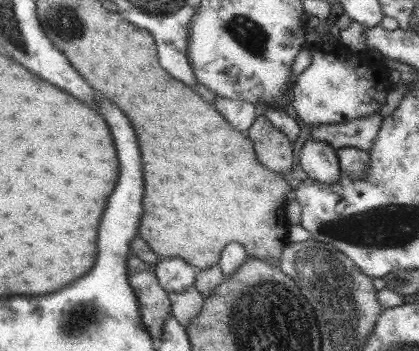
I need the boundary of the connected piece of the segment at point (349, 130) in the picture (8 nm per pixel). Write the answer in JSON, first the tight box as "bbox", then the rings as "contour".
{"bbox":[304,113,382,152],"contour":[[[374,113],[347,123],[313,124],[309,128],[304,127],[304,135],[321,140],[334,150],[360,148],[370,152],[382,121],[382,115]]]}

